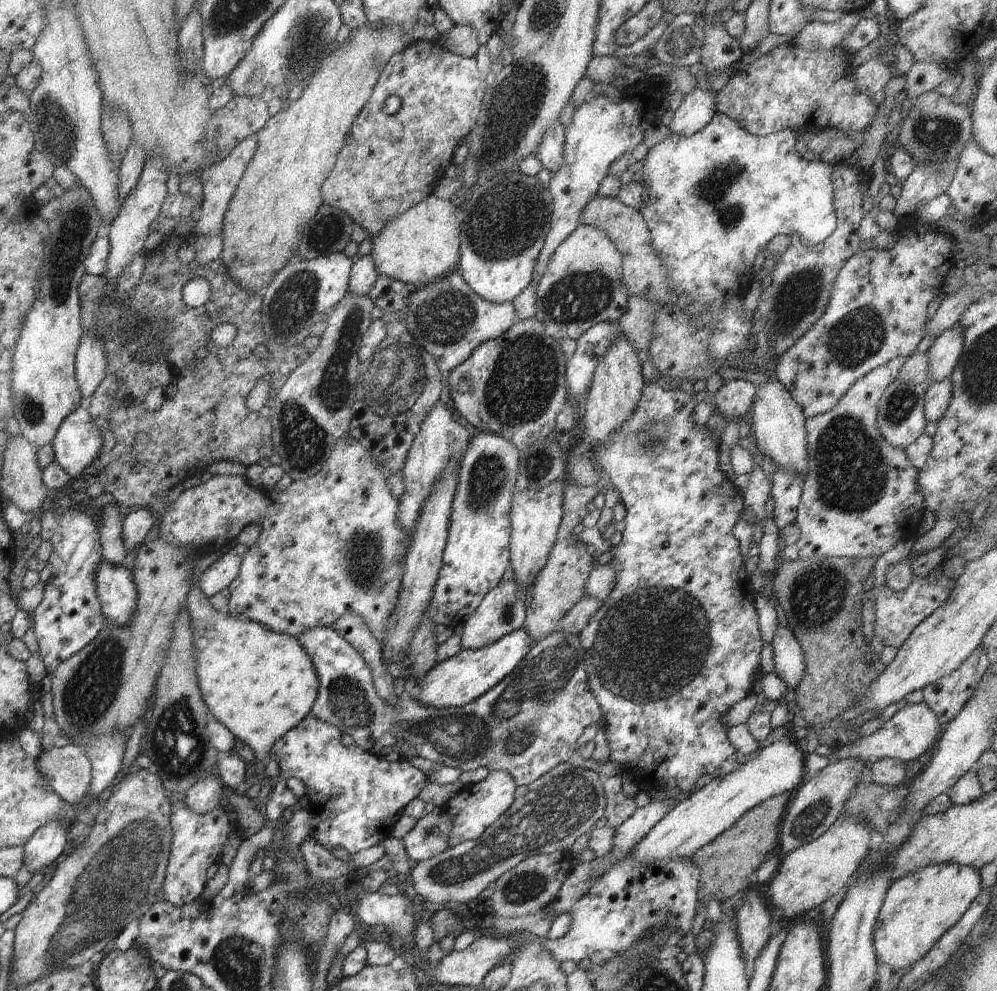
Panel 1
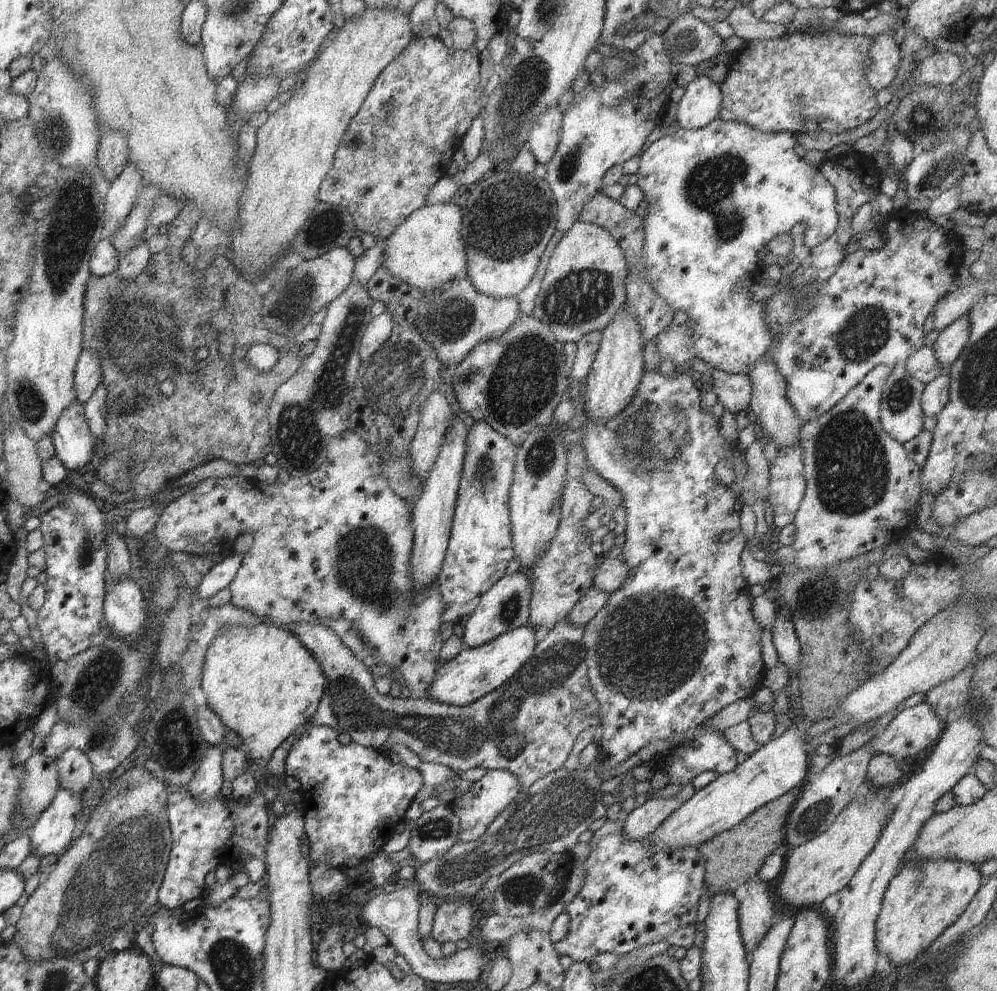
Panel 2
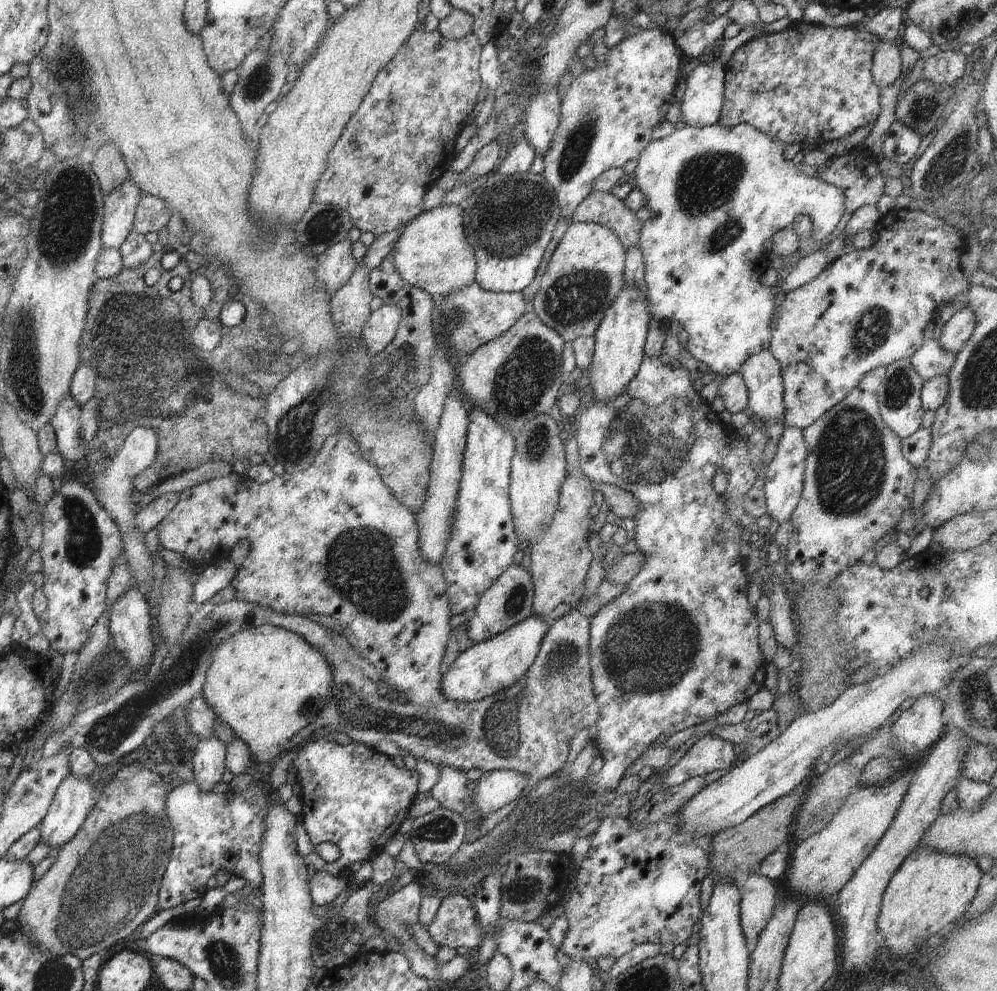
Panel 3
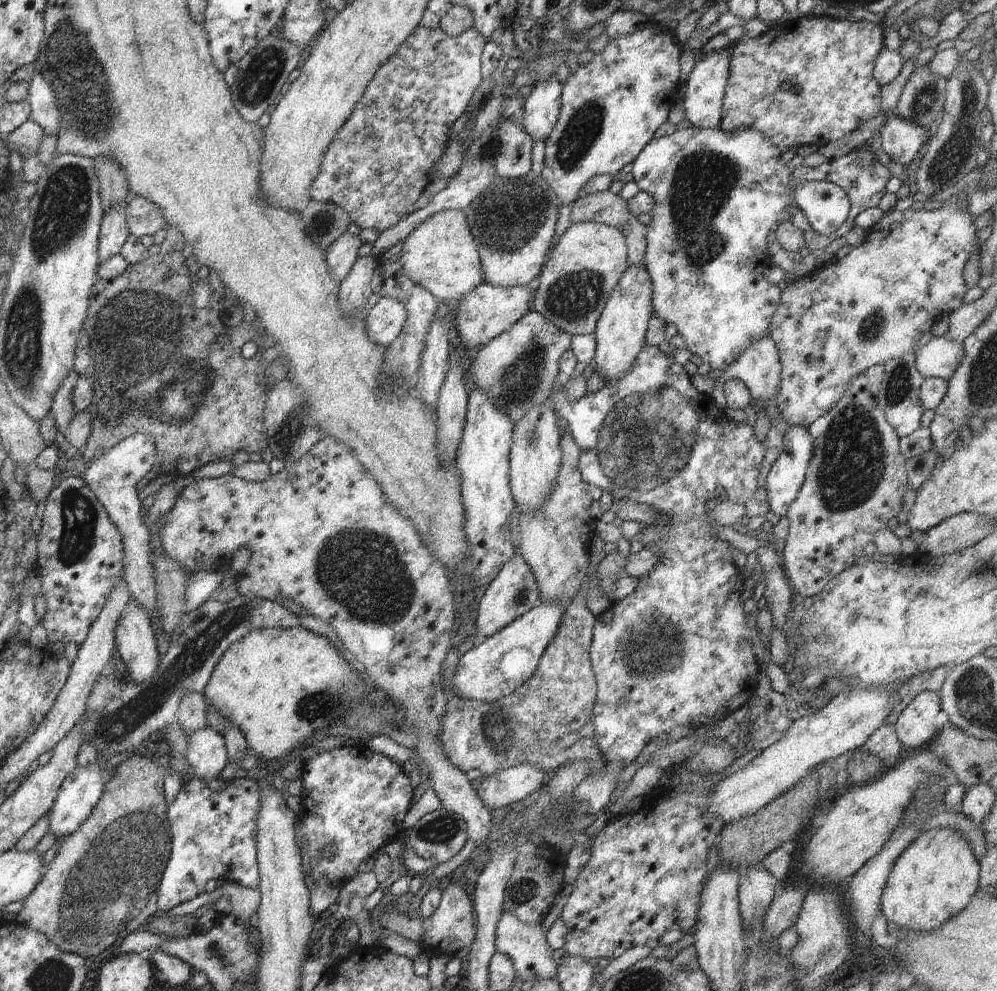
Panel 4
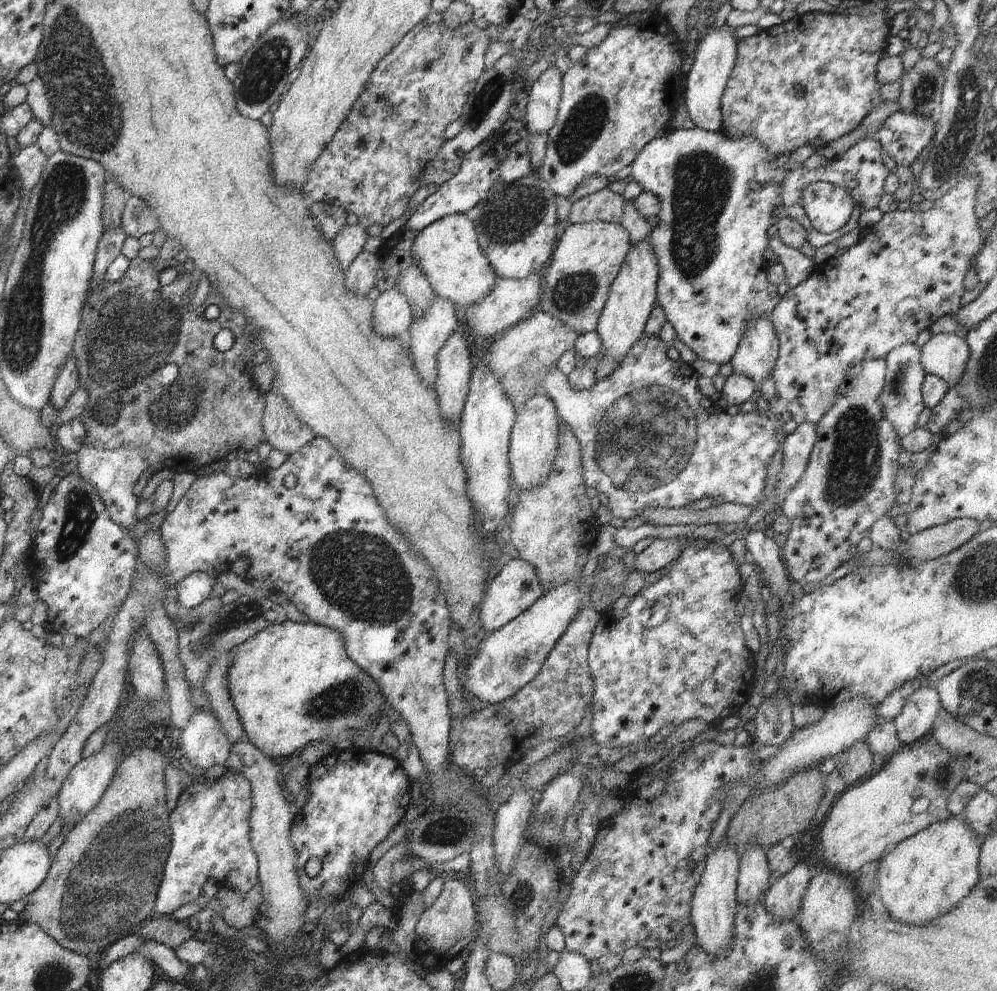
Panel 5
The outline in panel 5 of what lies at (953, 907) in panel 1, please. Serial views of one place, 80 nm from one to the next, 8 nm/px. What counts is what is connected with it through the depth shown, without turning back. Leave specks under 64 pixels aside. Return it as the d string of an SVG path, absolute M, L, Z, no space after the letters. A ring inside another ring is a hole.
M951 815L945 821L931 824L923 831L889 848L878 862L879 871L875 884L880 890L880 900L886 906L892 919L922 926L922 924L932 922L932 918L945 915L956 907L965 896L968 896L981 878L979 874L981 847L978 845L977 836L966 822L960 822L958 818Z

